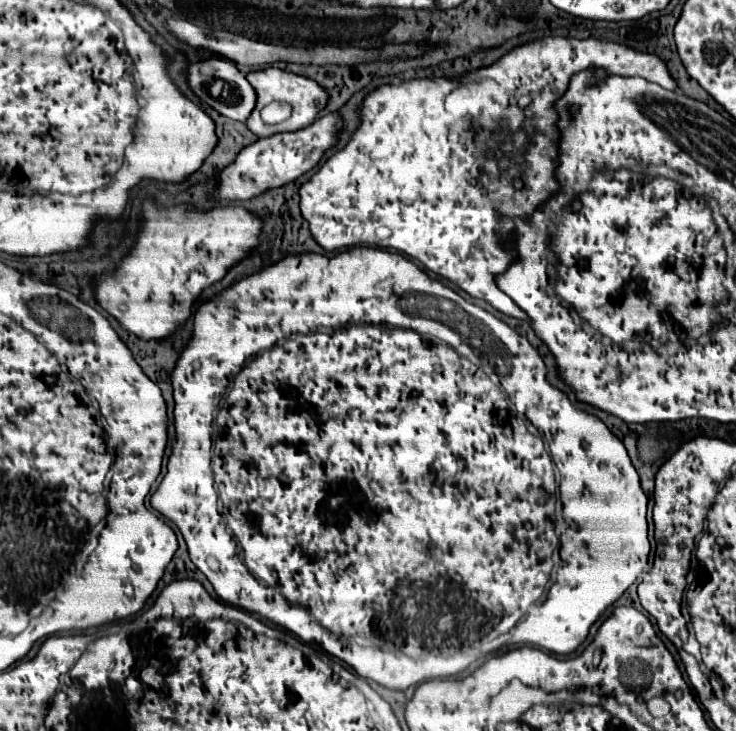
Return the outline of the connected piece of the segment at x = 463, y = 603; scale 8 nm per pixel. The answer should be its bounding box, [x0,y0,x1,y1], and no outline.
[151,247,649,691]

